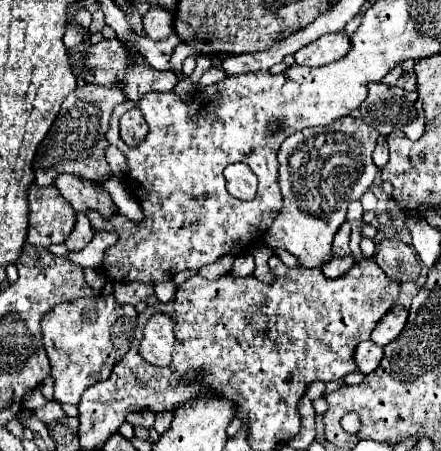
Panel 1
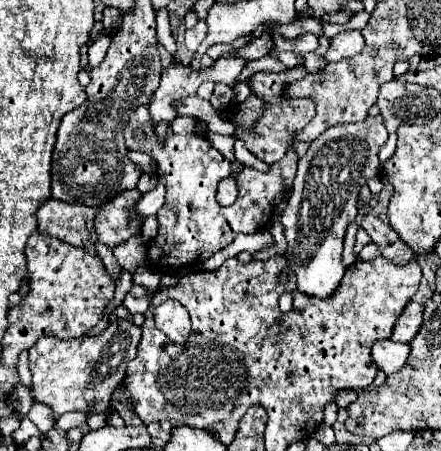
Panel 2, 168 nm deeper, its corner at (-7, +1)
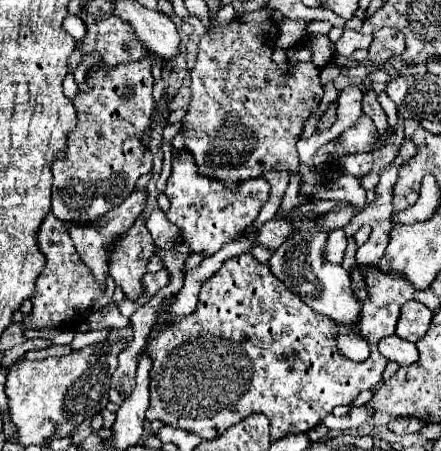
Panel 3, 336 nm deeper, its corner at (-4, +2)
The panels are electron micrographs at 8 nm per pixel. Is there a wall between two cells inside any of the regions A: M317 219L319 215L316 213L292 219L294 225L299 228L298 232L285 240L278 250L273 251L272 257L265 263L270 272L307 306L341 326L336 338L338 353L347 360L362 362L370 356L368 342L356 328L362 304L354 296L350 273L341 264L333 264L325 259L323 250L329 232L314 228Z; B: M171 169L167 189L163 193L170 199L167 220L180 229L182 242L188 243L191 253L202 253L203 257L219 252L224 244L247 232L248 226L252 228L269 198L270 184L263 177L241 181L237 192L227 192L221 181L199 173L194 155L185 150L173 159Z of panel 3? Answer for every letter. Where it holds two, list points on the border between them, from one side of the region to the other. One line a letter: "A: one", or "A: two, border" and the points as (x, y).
A: one
B: one

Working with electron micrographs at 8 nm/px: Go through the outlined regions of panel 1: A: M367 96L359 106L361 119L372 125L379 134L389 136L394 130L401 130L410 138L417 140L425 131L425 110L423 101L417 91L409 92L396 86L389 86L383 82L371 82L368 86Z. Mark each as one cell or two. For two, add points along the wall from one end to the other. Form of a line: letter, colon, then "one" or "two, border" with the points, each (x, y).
A: one

